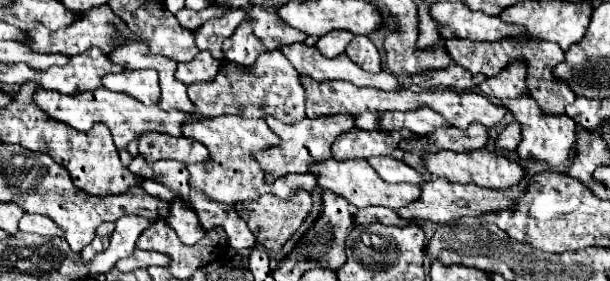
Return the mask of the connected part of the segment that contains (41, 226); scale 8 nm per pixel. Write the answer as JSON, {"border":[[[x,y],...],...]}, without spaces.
{"border":[[[25,214],[19,220],[19,230],[21,232],[37,232],[43,236],[63,236],[63,232],[59,232],[57,224],[53,224],[51,218],[41,216],[41,214]]]}

